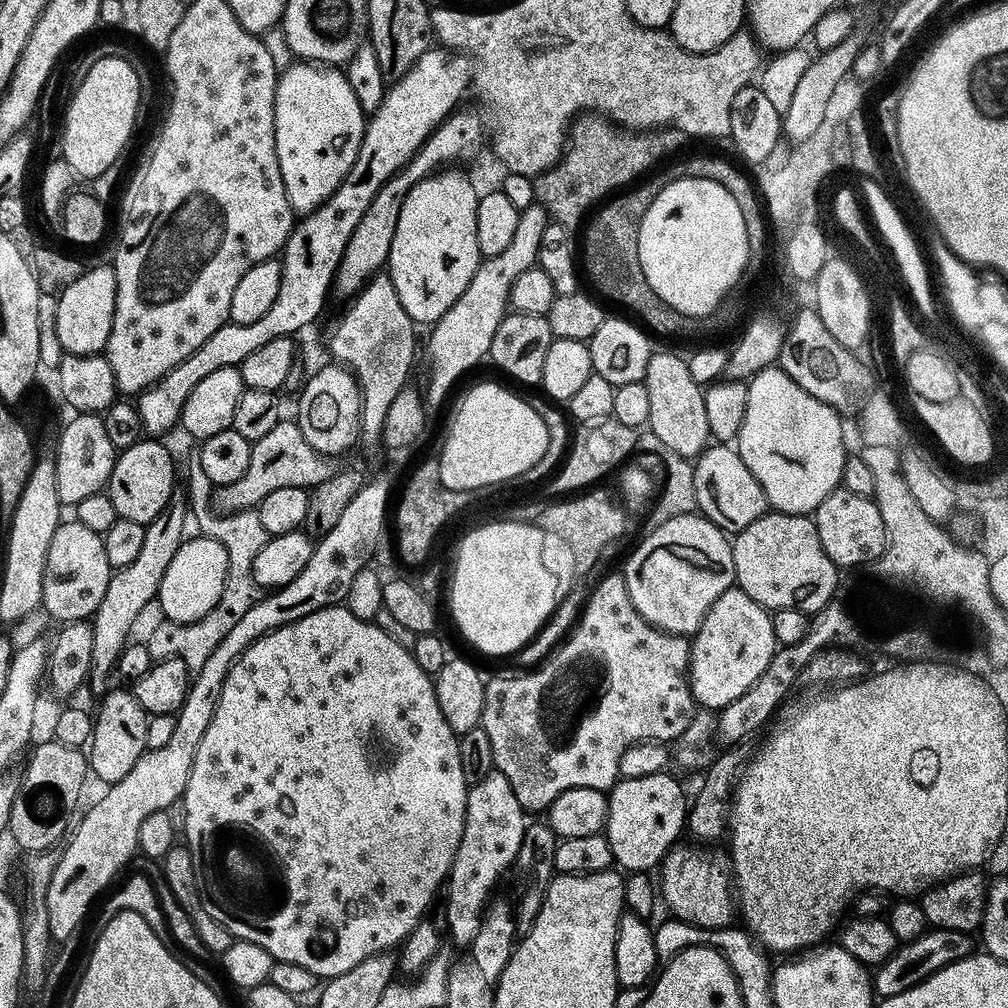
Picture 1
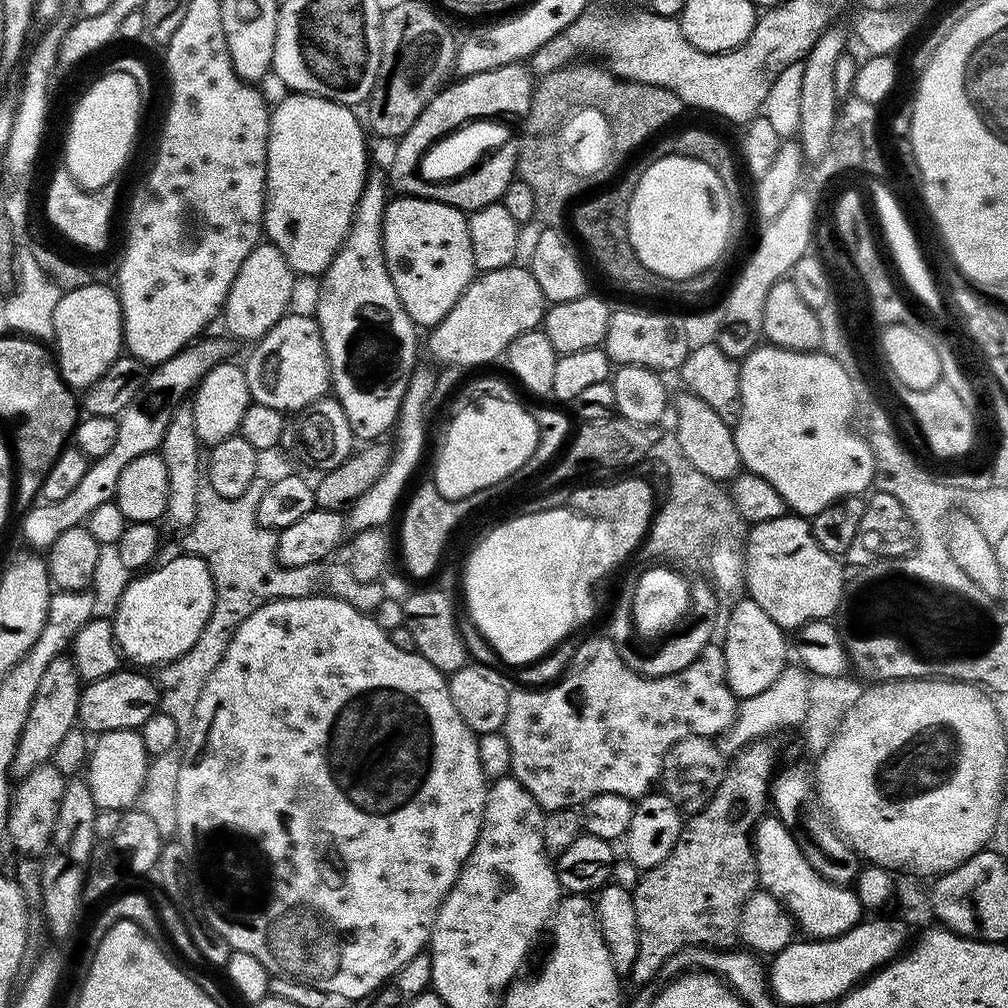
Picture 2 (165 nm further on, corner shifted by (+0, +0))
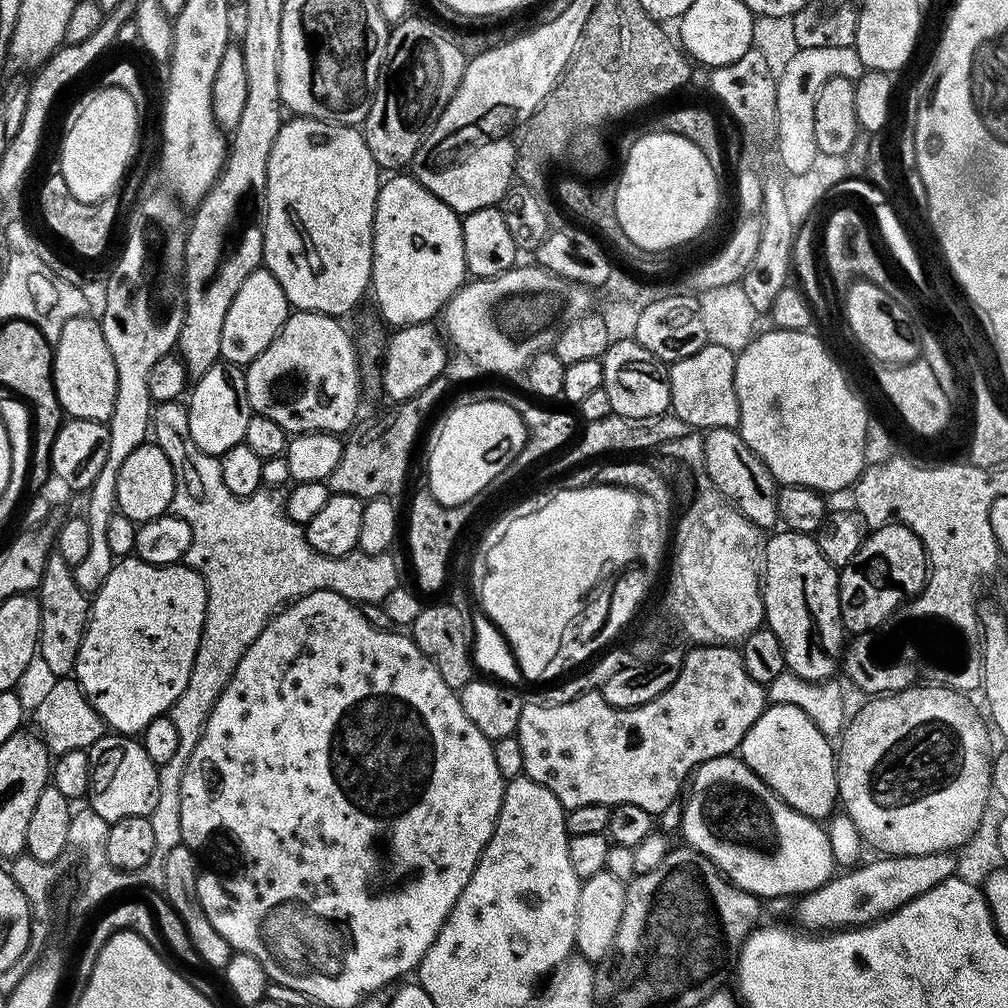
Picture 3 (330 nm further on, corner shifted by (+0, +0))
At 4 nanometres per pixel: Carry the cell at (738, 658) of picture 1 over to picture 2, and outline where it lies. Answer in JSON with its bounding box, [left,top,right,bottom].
[722,598,790,698]

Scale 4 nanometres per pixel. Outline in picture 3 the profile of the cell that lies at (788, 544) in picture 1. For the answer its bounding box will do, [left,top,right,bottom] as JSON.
[762,530,846,681]

